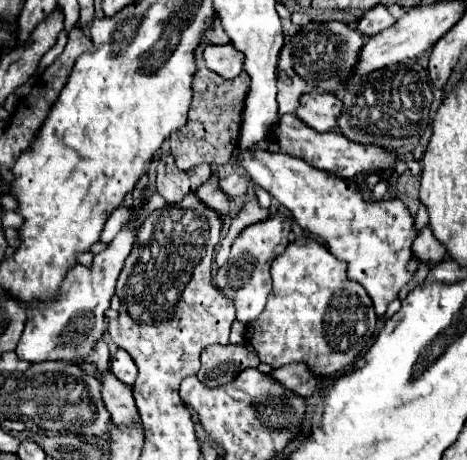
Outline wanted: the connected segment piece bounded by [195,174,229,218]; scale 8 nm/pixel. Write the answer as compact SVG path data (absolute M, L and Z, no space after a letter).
M211 174L209 180L197 188L195 192L203 202L207 202L207 206L211 206L213 210L219 210L219 214L223 214L223 218L227 216L229 212L229 198L227 194L221 190L219 186L219 176L217 174Z

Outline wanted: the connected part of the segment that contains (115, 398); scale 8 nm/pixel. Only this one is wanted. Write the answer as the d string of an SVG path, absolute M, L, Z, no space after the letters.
M111 372L101 374L97 380L101 384L103 404L109 410L113 424L123 424L123 426L131 426L131 422L139 424L139 416L137 416L139 412L135 410L131 388L119 382Z

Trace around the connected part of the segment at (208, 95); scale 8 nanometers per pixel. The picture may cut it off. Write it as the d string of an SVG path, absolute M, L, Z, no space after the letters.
M199 68L193 80L193 102L189 110L189 120L185 128L173 132L169 136L171 154L175 156L175 164L181 170L189 170L197 164L225 164L229 162L231 154L239 142L239 126L241 126L241 112L243 102L249 90L249 74L241 72L233 80L219 78L215 72L207 68Z

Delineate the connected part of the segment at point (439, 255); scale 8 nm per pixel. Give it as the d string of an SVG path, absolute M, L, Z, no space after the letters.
M425 226L415 242L413 242L413 254L421 260L421 262L429 262L431 266L435 266L435 262L441 262L447 256L447 248L433 236L431 228Z

